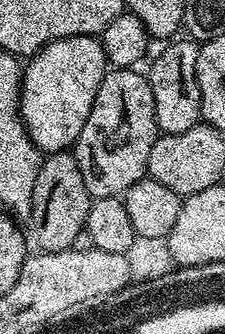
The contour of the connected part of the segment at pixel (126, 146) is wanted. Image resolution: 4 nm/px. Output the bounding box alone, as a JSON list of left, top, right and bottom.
[73,69,160,199]

